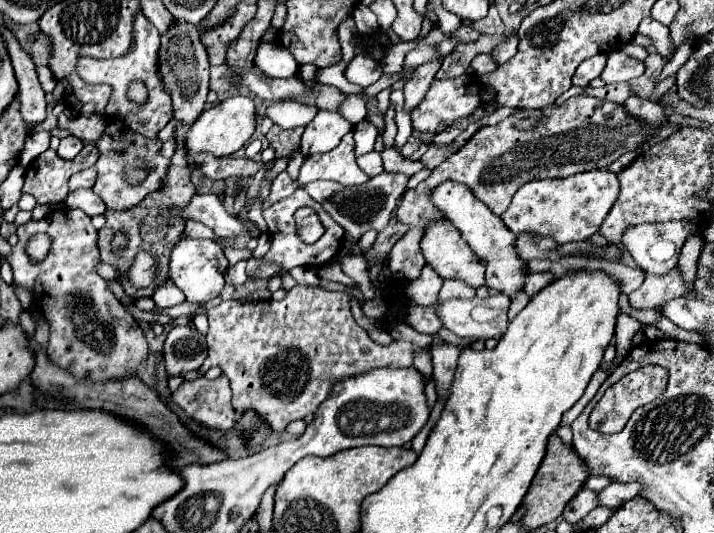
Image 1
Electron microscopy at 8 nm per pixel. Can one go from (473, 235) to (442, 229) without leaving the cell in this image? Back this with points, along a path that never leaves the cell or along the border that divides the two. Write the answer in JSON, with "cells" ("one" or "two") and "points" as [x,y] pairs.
{"cells":"two","points":[[441,215],[455,223],[459,232],[461,232],[463,240],[480,258],[480,261],[485,263],[486,285]]}

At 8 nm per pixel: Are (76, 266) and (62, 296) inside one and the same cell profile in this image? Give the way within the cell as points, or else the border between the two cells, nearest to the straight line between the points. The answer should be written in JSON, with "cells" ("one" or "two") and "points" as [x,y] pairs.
{"cells":"one","points":[[67,280]]}

